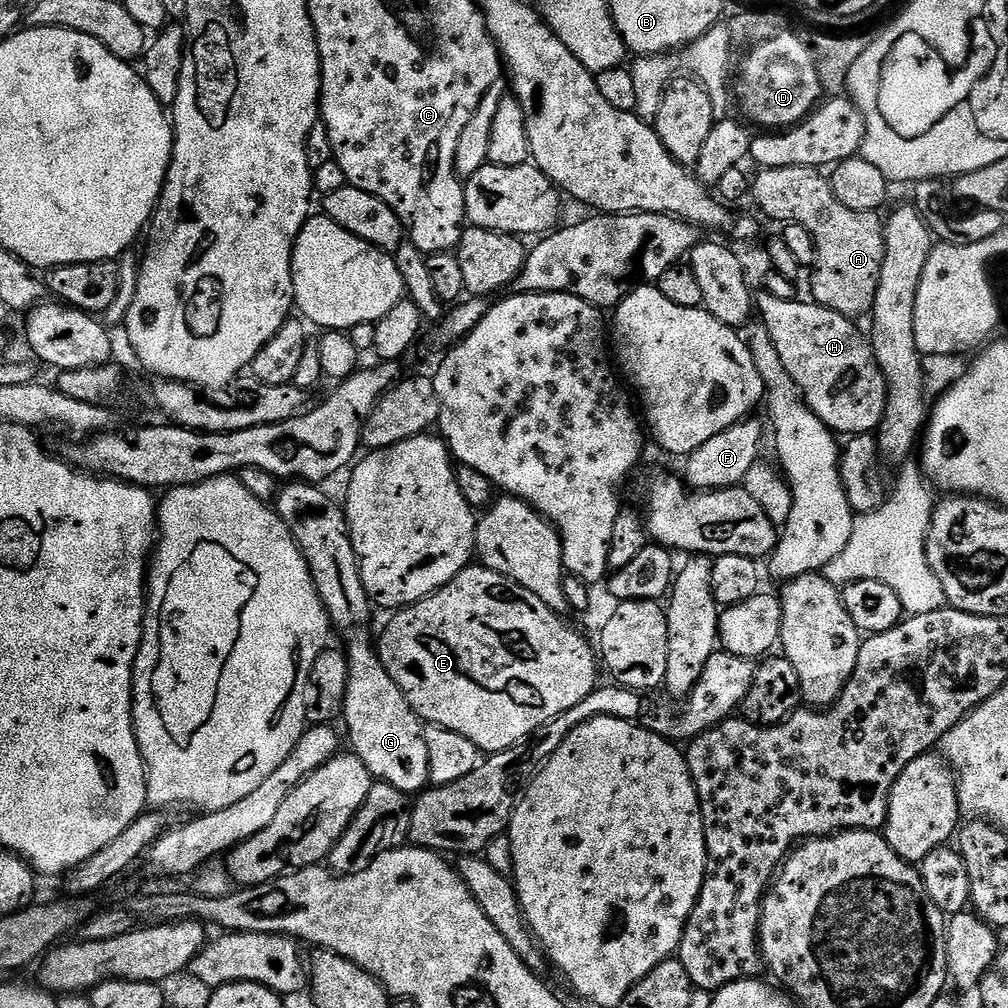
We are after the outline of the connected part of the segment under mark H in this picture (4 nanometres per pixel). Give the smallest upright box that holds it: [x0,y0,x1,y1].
[754,290,888,438]

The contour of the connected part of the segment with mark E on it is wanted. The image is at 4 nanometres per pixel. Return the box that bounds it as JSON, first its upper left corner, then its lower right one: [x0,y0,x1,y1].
[378,567,598,753]

